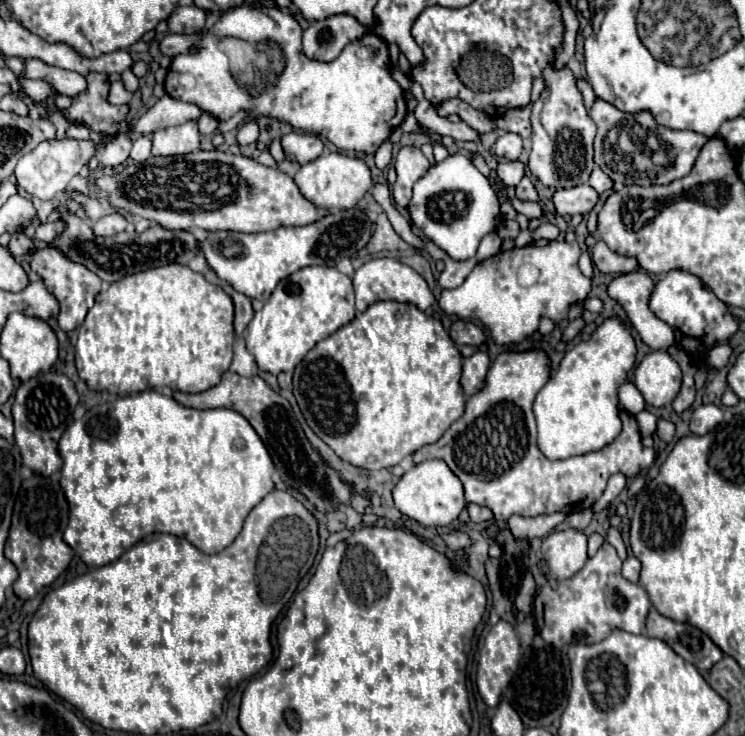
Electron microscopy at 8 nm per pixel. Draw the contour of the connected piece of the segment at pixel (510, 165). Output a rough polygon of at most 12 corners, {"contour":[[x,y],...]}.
{"contour":[[500,162],[498,178],[514,188],[525,175],[522,162]]}

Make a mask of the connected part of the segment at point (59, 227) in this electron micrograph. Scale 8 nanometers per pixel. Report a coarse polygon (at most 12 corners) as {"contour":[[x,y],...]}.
{"contour":[[64,222],[42,224],[34,238],[52,242],[64,230]]}

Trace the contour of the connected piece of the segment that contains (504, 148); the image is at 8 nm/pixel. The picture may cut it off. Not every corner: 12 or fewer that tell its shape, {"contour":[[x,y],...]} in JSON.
{"contour":[[512,132],[498,136],[494,154],[516,160],[522,152],[522,138]]}

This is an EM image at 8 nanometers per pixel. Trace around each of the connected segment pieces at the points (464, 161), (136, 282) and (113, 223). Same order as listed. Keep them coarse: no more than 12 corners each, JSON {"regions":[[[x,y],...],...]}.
{"regions":[[[464,154],[420,176],[412,222],[468,260],[500,204]],[[182,264],[126,276],[77,329],[78,376],[118,396],[204,392],[232,298]],[[118,212],[92,224],[96,236],[112,236],[128,224]]]}

